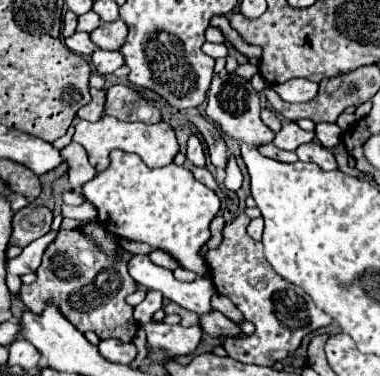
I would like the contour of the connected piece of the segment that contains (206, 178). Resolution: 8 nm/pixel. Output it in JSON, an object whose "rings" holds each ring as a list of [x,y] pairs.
{"rings":[[[186,162],[186,166],[188,166],[188,168],[194,172],[194,176],[196,176],[196,178],[198,178],[198,180],[200,180],[204,186],[212,188],[214,192],[218,192],[218,190],[220,190],[218,182],[214,180],[214,176],[212,176],[212,174],[210,174],[206,168],[196,168],[196,166],[192,166],[192,164],[188,164],[188,162]]]}

